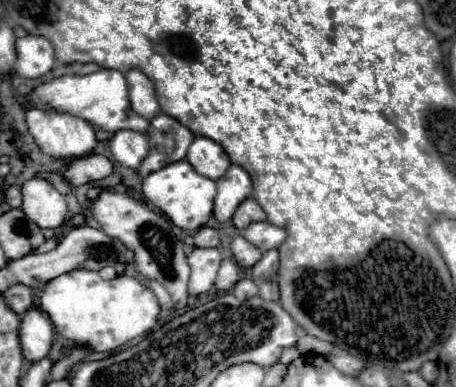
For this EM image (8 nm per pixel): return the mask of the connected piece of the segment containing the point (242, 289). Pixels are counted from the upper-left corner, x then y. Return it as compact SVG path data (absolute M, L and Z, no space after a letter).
M240 279L240 281L232 287L232 293L234 293L238 299L250 299L252 295L258 293L258 287L254 285L252 279Z

